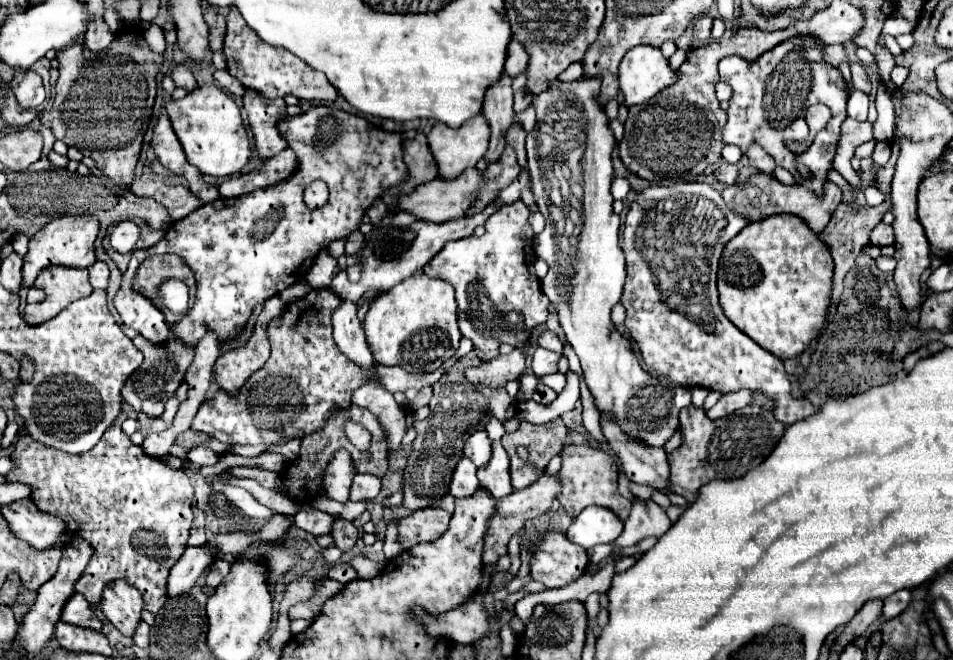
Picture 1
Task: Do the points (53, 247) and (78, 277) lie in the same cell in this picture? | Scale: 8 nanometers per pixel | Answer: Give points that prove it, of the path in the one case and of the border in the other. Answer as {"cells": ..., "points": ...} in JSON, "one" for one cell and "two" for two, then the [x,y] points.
{"cells":"two","points":[[34,285],[36,278],[39,276],[39,273],[44,268],[49,268],[52,266],[65,266],[87,269]]}

